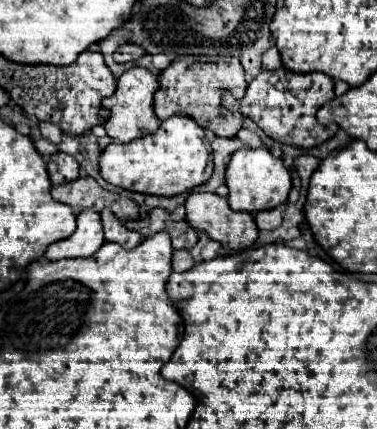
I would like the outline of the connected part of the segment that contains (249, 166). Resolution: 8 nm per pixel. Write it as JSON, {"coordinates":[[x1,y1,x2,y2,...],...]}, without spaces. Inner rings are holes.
{"coordinates":[[242,148,232,154,232,160,226,168,226,186,228,186,228,204,234,212,262,212,272,210,286,202,288,192,292,188,292,178,288,168,282,164,280,158,274,158,268,150,258,148]]}

